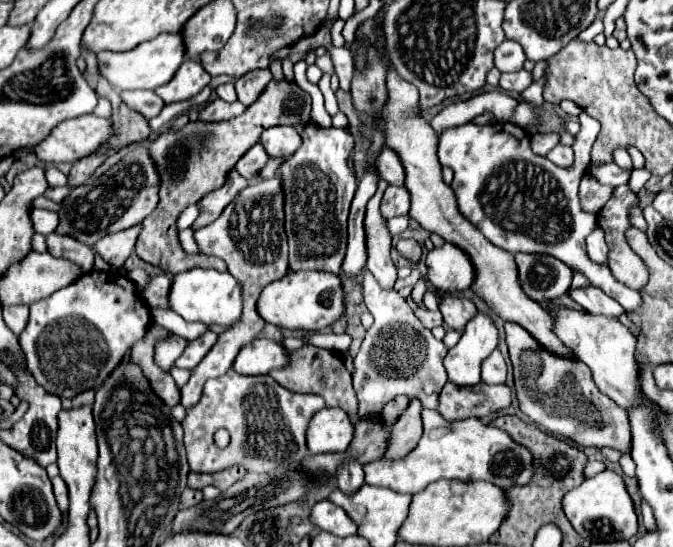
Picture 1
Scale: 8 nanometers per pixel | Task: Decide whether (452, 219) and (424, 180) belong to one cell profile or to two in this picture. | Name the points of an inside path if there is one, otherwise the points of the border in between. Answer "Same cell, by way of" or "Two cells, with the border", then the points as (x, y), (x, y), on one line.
Same cell, by way of (444, 206)

